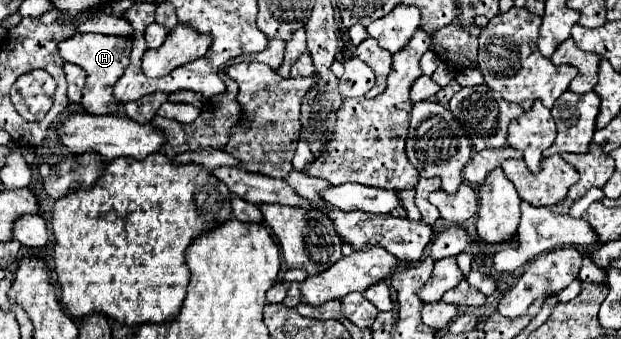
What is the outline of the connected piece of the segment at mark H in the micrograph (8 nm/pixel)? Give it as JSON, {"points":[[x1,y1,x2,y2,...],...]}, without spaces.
{"points":[[76,33,74,37,58,43,60,55,64,61,74,63,86,71,86,85,82,89,82,107,90,115,114,115,120,111,120,103,114,99,114,83,122,77,124,69,130,65,132,39,130,37,110,37,110,35,92,35]]}

